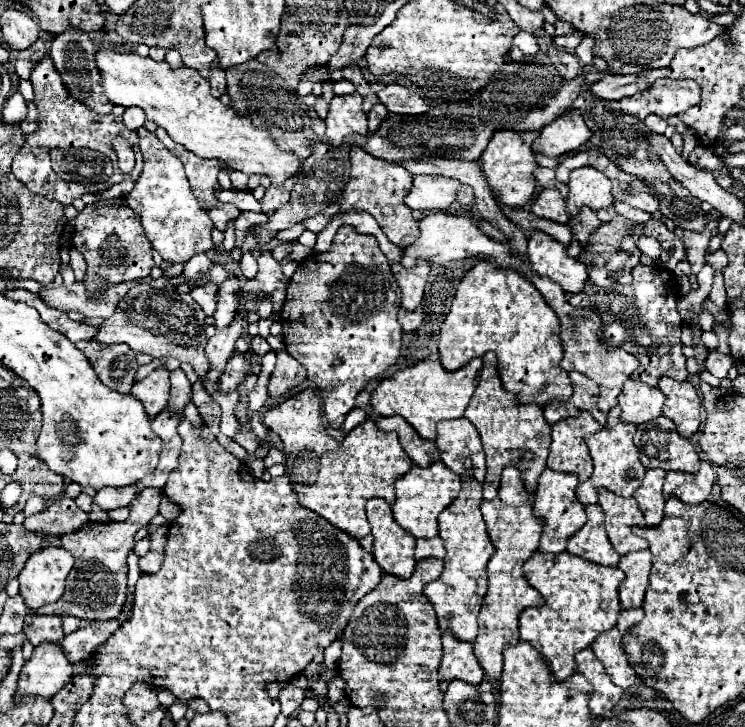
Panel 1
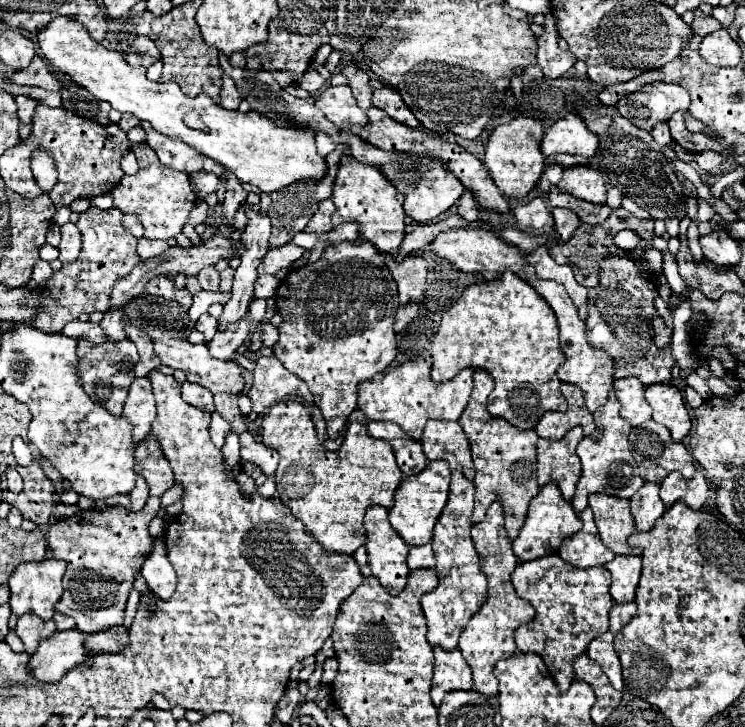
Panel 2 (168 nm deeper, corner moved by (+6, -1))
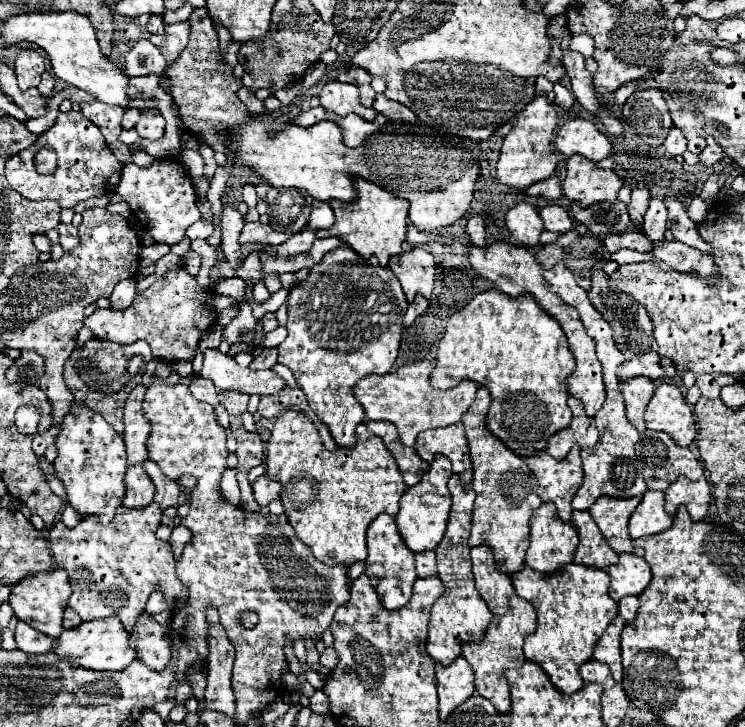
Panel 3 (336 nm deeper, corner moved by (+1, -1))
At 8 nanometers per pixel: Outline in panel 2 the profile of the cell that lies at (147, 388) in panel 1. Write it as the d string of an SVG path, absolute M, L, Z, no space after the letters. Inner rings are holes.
M136 377L130 385L128 399L124 403L124 417L134 425L134 441L142 441L150 433L156 417L156 401L148 377Z

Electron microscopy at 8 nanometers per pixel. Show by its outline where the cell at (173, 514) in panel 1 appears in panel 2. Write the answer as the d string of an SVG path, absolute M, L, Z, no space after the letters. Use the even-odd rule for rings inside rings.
M174 485L172 488L167 490L164 495L161 497L161 506L167 508L170 506L170 503L175 503L180 499L180 495L182 495L181 486Z

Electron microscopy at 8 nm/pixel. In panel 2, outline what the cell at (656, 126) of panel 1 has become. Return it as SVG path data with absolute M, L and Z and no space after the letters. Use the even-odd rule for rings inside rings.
M658 123L658 125L650 131L650 135L654 137L654 141L656 141L658 145L670 145L670 141L672 141L668 123Z

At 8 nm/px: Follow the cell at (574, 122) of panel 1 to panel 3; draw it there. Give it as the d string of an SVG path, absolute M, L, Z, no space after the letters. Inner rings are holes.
M569 119L557 133L555 147L565 157L575 153L599 163L613 153L613 145L605 133L597 129L595 123L585 119Z

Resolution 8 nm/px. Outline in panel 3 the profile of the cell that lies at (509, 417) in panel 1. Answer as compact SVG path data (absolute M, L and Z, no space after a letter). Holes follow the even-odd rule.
M479 387L473 405L463 415L465 435L467 435L467 441L469 441L469 455L471 455L471 463L473 463L473 483L471 485L473 485L473 491L477 493L475 507L473 507L473 527L471 527L469 545L471 547L489 545L493 549L495 567L501 573L511 575L511 573L519 571L523 567L523 563L525 563L525 551L529 547L529 519L531 519L533 511L541 505L541 501L539 501L539 495L535 493L535 477L531 477L531 473L527 473L525 459L511 453L511 449L507 449L497 437L487 433L485 415L487 415L489 403L491 403L491 397L489 397L487 389Z

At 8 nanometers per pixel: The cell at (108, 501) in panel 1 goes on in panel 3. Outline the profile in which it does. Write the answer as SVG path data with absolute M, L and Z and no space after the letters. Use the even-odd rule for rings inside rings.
M141 464L130 466L127 469L125 487L127 487L127 493L123 497L125 507L141 509L141 507L147 507L149 503L153 503L155 485Z

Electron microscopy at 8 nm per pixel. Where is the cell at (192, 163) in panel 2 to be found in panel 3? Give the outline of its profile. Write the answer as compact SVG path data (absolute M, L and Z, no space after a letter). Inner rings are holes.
M145 109L145 111L141 111L135 131L145 139L155 141L155 139L163 137L163 127L165 127L165 119L161 117L161 113L157 109Z

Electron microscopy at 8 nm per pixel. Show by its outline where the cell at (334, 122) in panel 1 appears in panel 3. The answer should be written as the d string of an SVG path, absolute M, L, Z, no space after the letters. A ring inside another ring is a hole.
M329 81L321 89L321 105L329 111L335 111L339 117L345 117L349 113L355 113L363 117L365 121L375 119L375 109L373 107L363 107L359 101L359 91L351 83L341 83L341 81Z

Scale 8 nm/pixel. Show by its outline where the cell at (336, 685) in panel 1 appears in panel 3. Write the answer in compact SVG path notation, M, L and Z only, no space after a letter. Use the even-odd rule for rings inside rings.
M327 647L323 653L321 653L321 665L323 667L327 667L327 669L333 669L335 665L337 665L337 661L339 661L339 655L337 655L337 651L333 649L333 647Z

